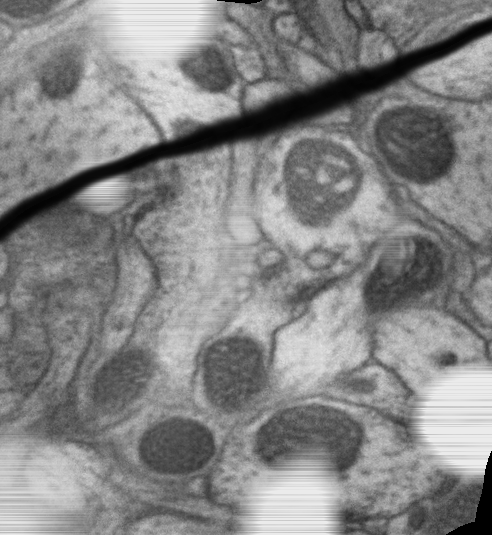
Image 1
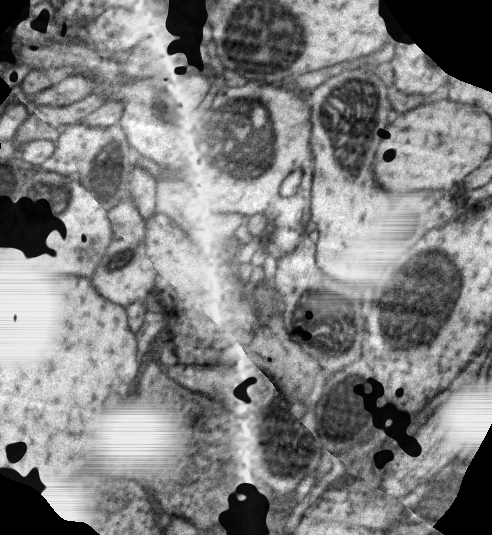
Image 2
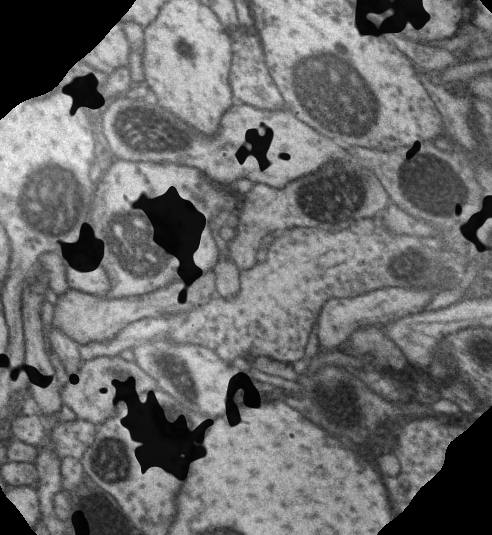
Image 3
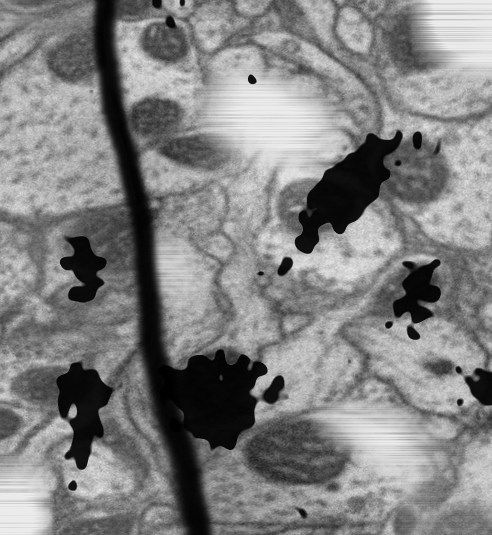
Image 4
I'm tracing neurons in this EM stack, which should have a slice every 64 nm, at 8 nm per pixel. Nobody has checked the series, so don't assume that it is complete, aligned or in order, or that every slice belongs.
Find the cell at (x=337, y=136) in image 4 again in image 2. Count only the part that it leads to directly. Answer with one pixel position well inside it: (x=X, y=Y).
(x=195, y=88)

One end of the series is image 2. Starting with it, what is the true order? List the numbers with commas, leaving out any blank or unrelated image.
2, 1, 3, 4

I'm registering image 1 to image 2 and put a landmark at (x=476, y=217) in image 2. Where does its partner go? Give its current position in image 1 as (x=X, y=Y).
(x=410, y=438)

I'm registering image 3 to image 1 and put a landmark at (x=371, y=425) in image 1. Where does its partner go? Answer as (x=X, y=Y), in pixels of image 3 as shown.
(x=282, y=59)

